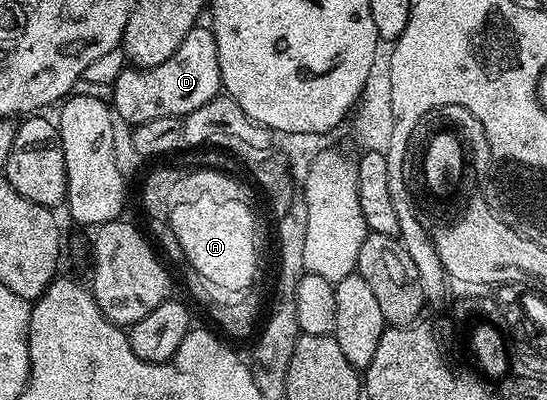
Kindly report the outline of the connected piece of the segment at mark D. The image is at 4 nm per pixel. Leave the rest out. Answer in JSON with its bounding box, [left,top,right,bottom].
[112,24,223,127]

